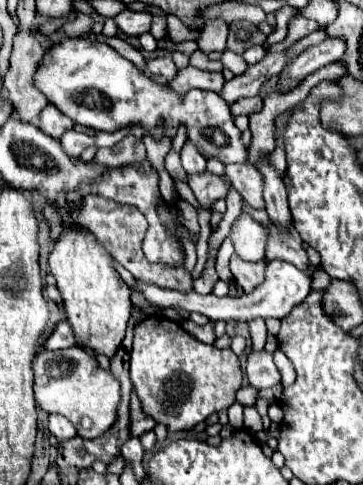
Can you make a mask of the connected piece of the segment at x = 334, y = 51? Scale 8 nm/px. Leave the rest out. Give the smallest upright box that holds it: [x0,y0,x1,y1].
[280,39,344,93]

